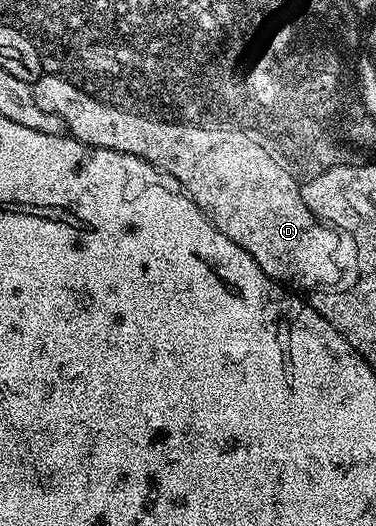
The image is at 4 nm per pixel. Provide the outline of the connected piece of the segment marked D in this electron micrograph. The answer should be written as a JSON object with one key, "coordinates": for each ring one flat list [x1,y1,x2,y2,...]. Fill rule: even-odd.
{"coordinates":[[39,78,31,86,31,91,33,100,37,100,37,108,53,112,53,116,61,116,61,120,65,120,70,137,84,142,86,146,137,156,169,177,176,178,184,194,191,197,205,217,221,233,229,236,233,244,245,248,261,272,268,274,273,281,292,291,304,292,338,280,340,231,319,221,313,212,309,212,291,173,279,166,271,152,261,144,254,140,247,142,243,134,223,134,223,130,191,130,189,123,186,126,159,126,159,122,147,122,147,118,131,118,131,114,119,114,119,110,107,110,107,106,99,106,99,102,91,102,91,98,83,98,79,90,71,90,71,86,67,86,67,82,59,82,59,78]]}

